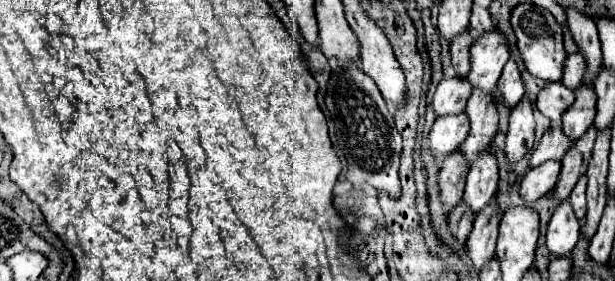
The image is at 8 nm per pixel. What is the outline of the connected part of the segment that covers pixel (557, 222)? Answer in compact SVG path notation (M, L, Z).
M563 201L563 205L555 209L549 221L549 229L547 229L549 257L551 259L569 257L577 241L579 241L579 221L573 215L569 201Z

